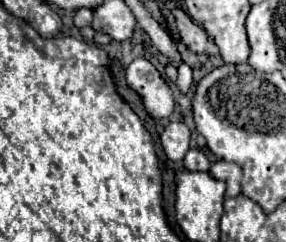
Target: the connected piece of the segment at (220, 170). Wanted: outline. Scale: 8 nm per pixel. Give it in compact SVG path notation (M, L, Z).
M216 160L210 168L210 174L216 180L226 182L226 196L238 196L240 194L240 178L242 178L242 170L238 164L234 162L226 162L226 160Z

